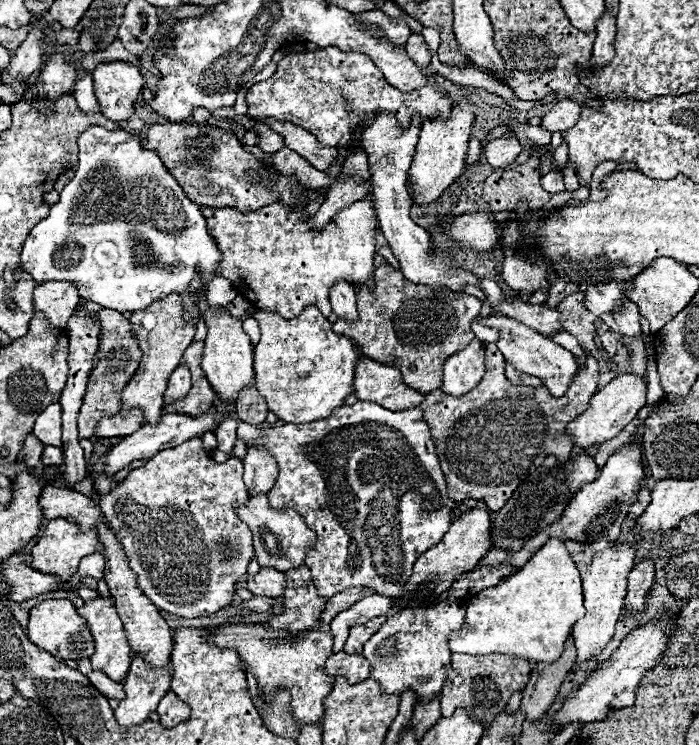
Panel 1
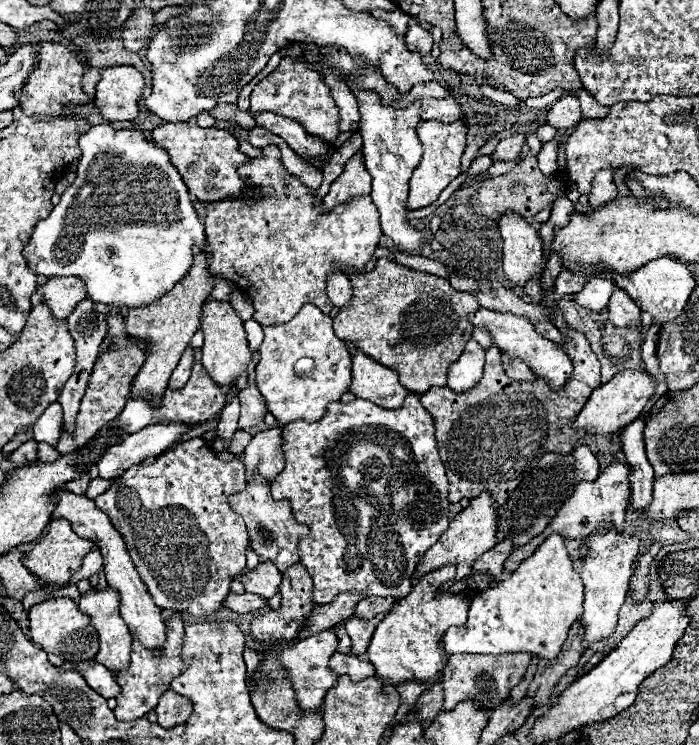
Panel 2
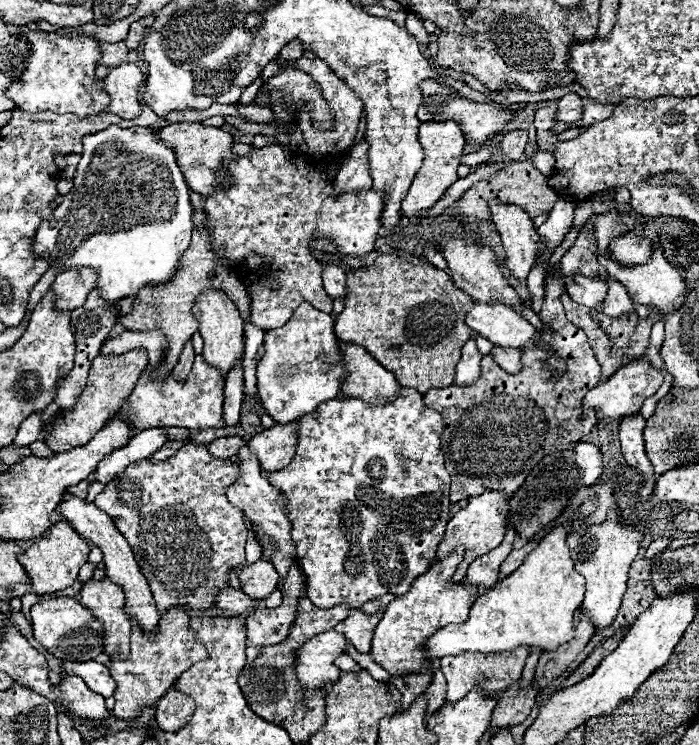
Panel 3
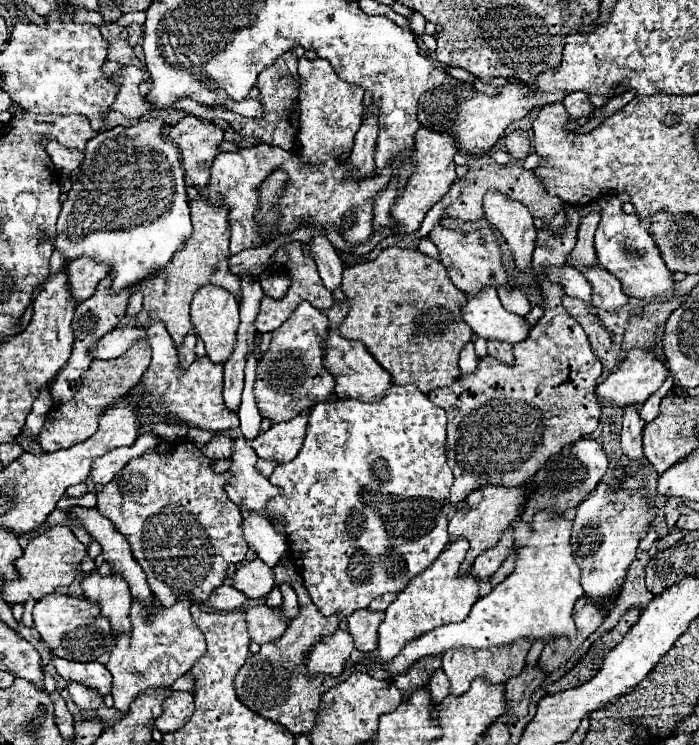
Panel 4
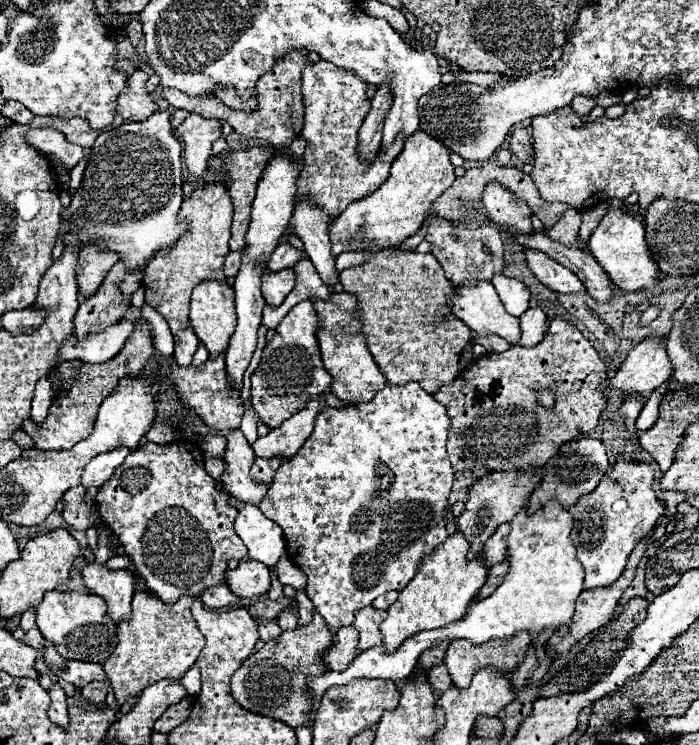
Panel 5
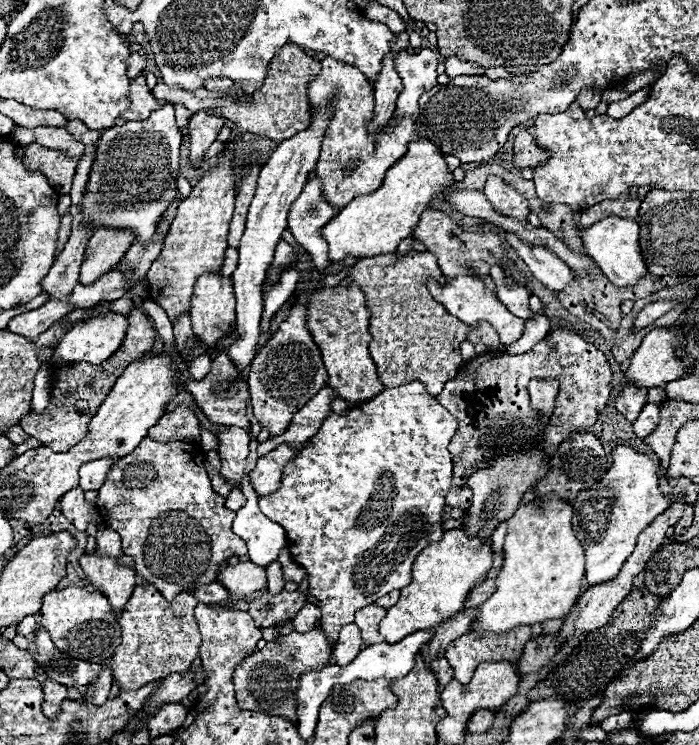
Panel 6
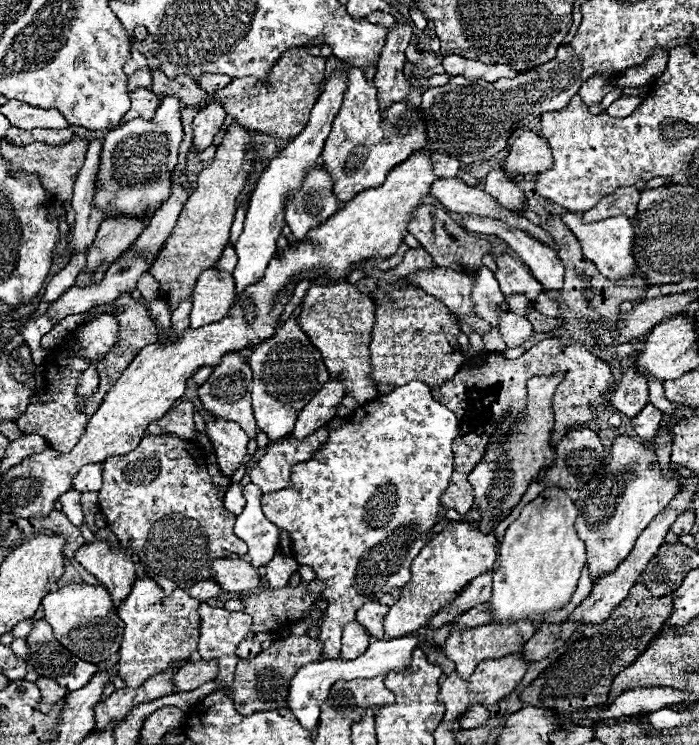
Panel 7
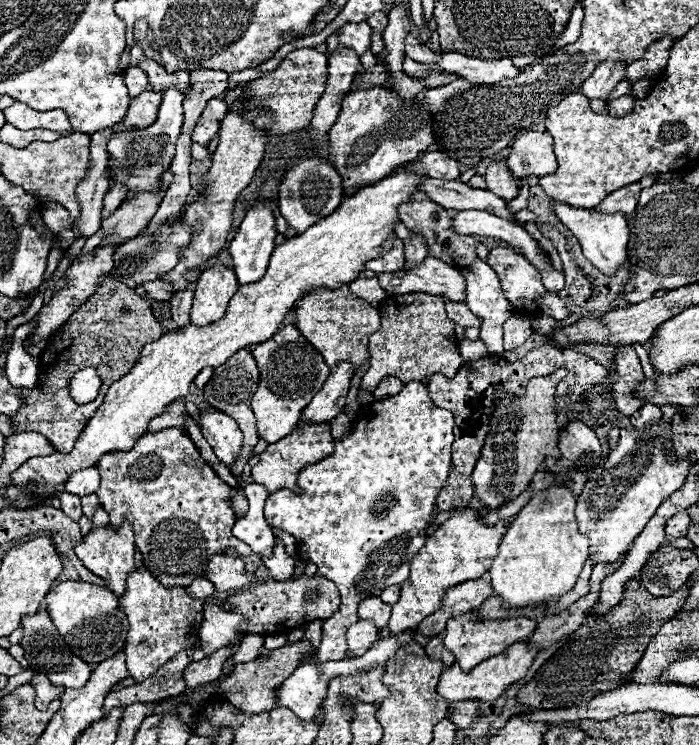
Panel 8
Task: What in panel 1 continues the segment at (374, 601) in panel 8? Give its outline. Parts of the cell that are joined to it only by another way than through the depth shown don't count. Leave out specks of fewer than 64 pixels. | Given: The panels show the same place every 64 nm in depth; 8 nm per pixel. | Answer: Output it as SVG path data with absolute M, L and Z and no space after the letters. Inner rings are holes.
M376 616L366 624L356 624L350 628L350 636L346 640L344 652L348 654L362 654L362 646L372 638L372 634L376 634L380 630L380 624L384 624L386 616Z

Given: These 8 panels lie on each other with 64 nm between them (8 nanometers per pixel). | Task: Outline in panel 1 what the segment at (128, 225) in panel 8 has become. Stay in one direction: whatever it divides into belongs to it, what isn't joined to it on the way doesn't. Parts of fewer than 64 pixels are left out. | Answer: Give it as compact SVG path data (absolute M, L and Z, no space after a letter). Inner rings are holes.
M44 282L34 288L32 306L36 312L44 312L54 328L66 328L68 316L74 314L80 296L74 284L68 282Z

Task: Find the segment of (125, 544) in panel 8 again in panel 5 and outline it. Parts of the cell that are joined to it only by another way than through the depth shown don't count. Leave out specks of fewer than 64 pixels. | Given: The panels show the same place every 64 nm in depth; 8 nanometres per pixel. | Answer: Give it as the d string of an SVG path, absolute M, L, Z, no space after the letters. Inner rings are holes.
M86 564L82 568L84 586L90 594L106 600L108 616L120 624L130 616L130 602L134 596L134 578L128 570L108 570L104 564Z

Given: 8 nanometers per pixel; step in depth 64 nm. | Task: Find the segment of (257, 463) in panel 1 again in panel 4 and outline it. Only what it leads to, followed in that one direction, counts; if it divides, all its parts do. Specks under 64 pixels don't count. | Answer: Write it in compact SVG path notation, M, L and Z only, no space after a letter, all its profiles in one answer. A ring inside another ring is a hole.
M308 410L292 418L290 422L274 424L264 434L258 434L250 442L250 446L262 460L286 464L288 460L294 460L302 448L306 422L308 422Z

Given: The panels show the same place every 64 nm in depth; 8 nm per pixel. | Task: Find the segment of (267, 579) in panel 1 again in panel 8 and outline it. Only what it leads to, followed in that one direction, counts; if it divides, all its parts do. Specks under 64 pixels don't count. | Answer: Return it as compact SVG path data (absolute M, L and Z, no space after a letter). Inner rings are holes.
M226 554L212 556L212 560L208 562L206 578L218 592L238 592L250 588L256 582L254 574L246 570L246 564L240 558L232 558Z

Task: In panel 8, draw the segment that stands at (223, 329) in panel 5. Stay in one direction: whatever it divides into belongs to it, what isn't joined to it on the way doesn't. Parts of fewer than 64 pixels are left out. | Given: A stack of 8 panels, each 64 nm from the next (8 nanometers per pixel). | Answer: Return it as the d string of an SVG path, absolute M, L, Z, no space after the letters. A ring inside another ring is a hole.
M222 264L208 266L200 274L198 286L194 290L190 322L194 326L206 326L210 322L224 318L226 306L236 290L238 290L238 280L234 270Z

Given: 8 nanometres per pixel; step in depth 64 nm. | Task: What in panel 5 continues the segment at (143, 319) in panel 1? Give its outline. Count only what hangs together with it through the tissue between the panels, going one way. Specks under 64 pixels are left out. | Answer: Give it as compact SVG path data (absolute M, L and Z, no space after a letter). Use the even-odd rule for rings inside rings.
M210 182L196 188L194 194L184 200L180 208L180 218L190 222L188 232L178 238L176 246L170 252L160 254L152 262L148 262L142 280L142 288L146 292L146 304L166 318L172 334L178 334L180 330L190 326L188 320L190 294L196 284L204 280L218 280L230 284L230 280L224 274L224 258L230 252L228 240L232 224L232 200L224 184Z

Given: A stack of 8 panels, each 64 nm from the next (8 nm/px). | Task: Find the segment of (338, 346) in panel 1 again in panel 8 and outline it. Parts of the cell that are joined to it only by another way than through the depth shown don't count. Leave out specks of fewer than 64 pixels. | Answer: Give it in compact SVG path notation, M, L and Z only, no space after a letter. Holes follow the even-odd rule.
M286 324L270 340L256 344L252 348L252 356L260 370L258 390L252 396L252 412L258 422L258 434L266 438L268 444L274 444L298 426L304 406L316 392L320 392L324 380L330 376L330 368L294 324Z

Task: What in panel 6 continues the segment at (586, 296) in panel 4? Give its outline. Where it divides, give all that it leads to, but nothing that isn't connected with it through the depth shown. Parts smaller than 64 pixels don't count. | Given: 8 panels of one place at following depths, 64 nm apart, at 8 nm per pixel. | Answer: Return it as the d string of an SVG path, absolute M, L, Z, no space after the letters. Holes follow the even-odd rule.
M506 232L506 238L512 244L512 248L520 254L520 258L528 264L530 272L534 274L534 278L538 282L542 282L548 290L562 292L566 286L572 284L574 274L548 248L540 248L540 246L532 246L528 242L522 242L514 234L510 234L510 232Z

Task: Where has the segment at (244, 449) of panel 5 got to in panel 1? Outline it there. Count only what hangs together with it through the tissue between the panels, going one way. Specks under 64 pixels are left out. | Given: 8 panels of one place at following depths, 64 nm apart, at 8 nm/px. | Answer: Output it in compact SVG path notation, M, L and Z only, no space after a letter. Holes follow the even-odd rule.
M266 494L250 496L248 504L240 506L236 512L250 526L250 530L254 534L254 550L256 550L258 564L262 568L272 566L280 572L288 572L288 570L298 568L298 566L304 564L306 552L308 552L308 548L312 548L312 544L316 540L316 534L310 528L306 528L304 520L300 516L296 516L296 512L292 512L292 510L284 512L284 510L268 508Z

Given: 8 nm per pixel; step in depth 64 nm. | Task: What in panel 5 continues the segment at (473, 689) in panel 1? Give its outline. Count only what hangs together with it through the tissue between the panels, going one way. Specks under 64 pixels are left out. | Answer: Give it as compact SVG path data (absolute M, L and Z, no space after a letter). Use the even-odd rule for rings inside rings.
M520 632L520 634L512 636L512 640L490 640L490 642L480 644L480 646L474 646L474 644L470 644L468 640L454 640L454 642L448 646L448 650L446 650L444 664L446 664L446 668L448 668L448 674L450 674L450 678L452 678L452 684L454 684L456 688L464 690L464 688L468 688L472 676L474 676L480 668L484 668L484 666L494 666L494 670L500 672L500 674L510 674L510 672L514 672L516 666L522 664L522 660L524 660L526 650L528 650L530 644L532 644L532 638L530 638L530 634L526 634L526 632Z

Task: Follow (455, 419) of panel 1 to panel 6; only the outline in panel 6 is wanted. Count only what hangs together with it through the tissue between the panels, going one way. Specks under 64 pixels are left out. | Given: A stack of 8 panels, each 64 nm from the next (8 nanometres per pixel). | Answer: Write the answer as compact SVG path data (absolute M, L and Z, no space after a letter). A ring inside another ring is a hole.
M556 326L542 342L538 342L530 352L524 354L502 354L490 352L480 354L468 364L464 364L454 380L444 384L442 394L436 400L452 412L458 422L458 430L452 436L448 450L452 454L454 478L452 488L446 494L446 504L452 508L468 508L472 492L466 486L468 476L490 464L492 456L500 448L512 448L512 452L526 452L532 442L540 436L540 450L544 456L552 456L560 442L564 442L572 432L586 432L596 424L598 410L610 400L612 390L612 370L600 350L586 342L580 334ZM532 378L558 380L558 404L550 420L540 428L536 424L538 412L530 406L528 382Z

